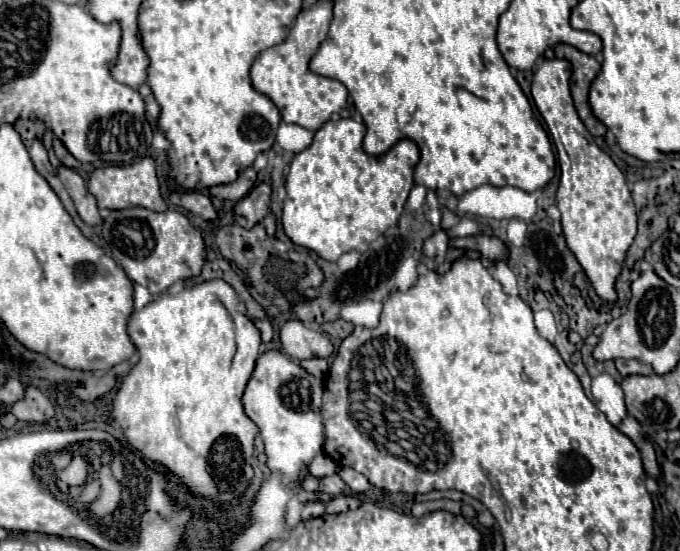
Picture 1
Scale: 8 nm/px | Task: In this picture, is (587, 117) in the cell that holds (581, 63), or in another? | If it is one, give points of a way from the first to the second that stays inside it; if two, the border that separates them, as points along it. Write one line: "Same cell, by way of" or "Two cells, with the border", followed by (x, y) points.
Same cell, by way of (581, 84)

